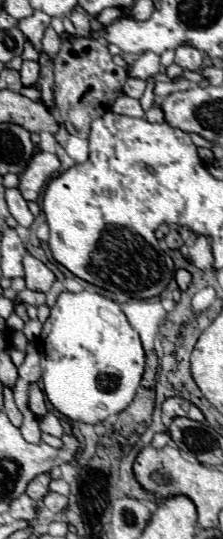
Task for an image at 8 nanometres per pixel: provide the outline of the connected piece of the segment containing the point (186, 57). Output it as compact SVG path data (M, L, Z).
M178 47L176 49L176 63L182 69L190 69L190 71L198 71L202 67L202 53L194 47Z

